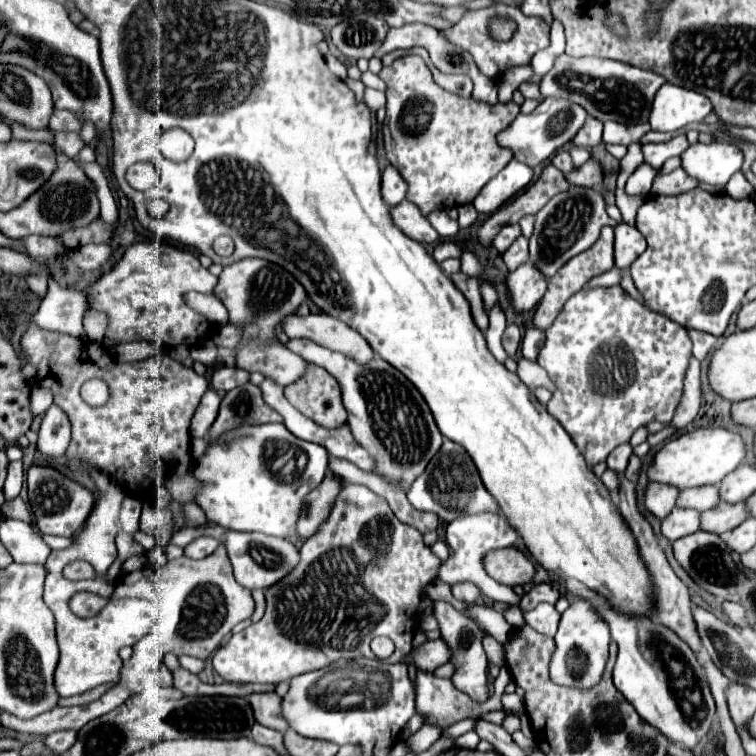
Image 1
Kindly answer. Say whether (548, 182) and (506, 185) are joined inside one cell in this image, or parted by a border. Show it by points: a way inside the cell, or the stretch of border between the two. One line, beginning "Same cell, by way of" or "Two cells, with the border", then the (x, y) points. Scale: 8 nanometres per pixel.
Two cells, with the border (490, 215), (506, 204), (508, 200), (514, 198), (518, 192), (522, 192), (524, 188), (527, 188), (531, 182)

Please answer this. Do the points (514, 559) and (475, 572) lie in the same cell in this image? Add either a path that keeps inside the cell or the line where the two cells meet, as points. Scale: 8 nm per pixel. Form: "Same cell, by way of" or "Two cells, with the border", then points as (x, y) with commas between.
Two cells, with the border (513, 588), (492, 580), (484, 566), (484, 560), (491, 551), (515, 546)

